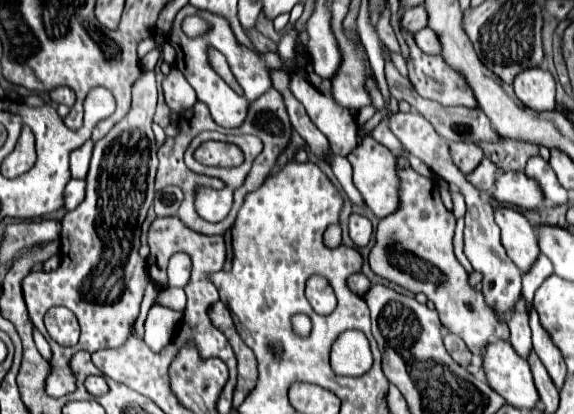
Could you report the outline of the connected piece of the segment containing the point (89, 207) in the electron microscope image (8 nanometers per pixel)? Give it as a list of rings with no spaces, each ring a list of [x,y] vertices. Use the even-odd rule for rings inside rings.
[[[144,70],[140,80],[132,88],[132,108],[130,112],[114,126],[102,140],[94,144],[94,154],[90,162],[90,172],[86,176],[88,188],[86,198],[74,212],[68,212],[62,218],[62,234],[60,234],[60,266],[54,272],[30,272],[22,282],[24,300],[30,312],[30,320],[36,326],[36,330],[48,340],[54,358],[52,374],[46,380],[46,392],[54,398],[64,396],[68,392],[74,392],[76,378],[70,372],[70,358],[78,350],[96,352],[104,348],[118,348],[126,342],[130,336],[130,330],[140,314],[140,302],[144,294],[144,262],[138,254],[140,248],[140,226],[146,218],[146,212],[154,200],[154,178],[158,168],[158,156],[156,156],[156,140],[152,132],[152,118],[156,110],[156,78],[154,72]],[[50,306],[64,306],[74,312],[80,324],[80,340],[76,346],[64,348],[56,344],[46,328],[44,328],[44,314],[50,310]]]

